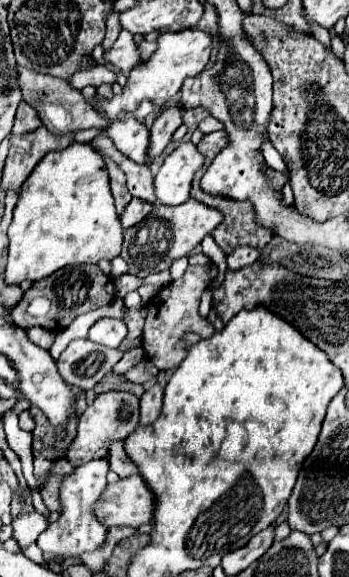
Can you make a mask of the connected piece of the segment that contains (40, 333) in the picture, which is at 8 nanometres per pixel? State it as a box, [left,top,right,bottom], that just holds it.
[27,327,56,350]

